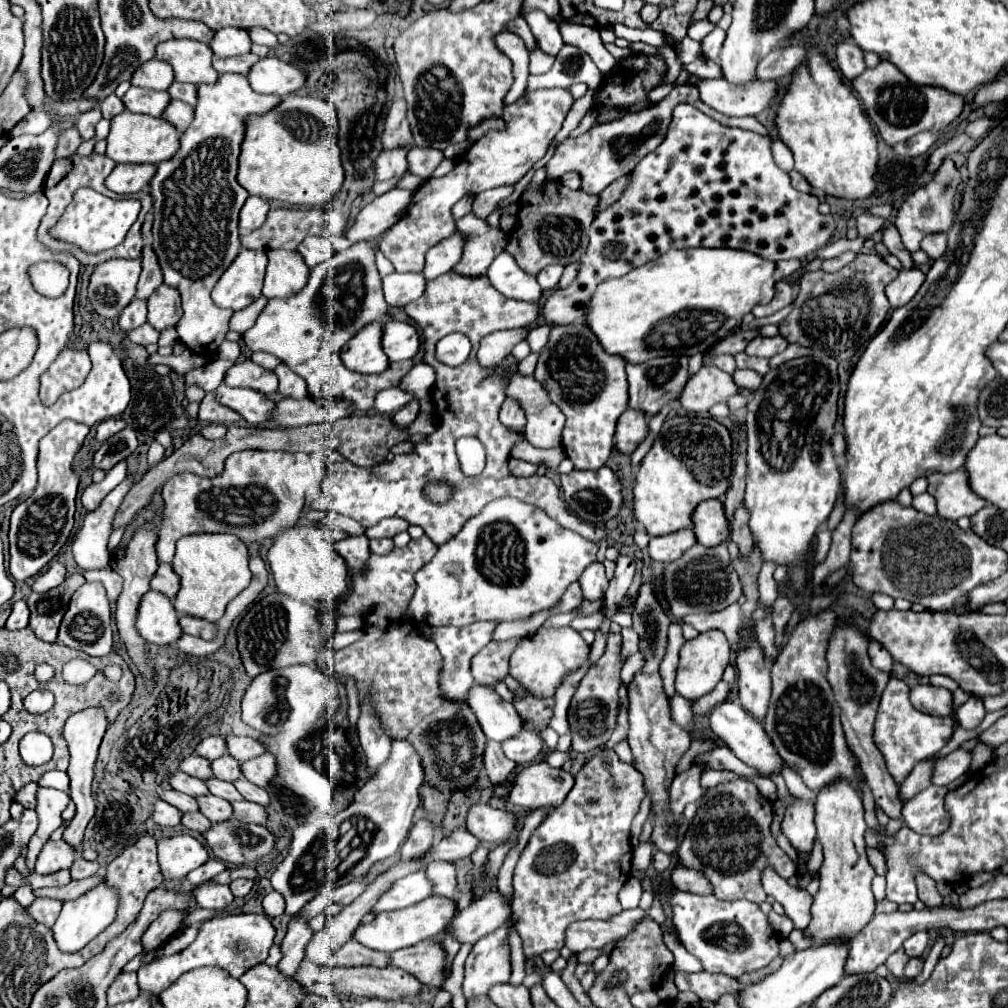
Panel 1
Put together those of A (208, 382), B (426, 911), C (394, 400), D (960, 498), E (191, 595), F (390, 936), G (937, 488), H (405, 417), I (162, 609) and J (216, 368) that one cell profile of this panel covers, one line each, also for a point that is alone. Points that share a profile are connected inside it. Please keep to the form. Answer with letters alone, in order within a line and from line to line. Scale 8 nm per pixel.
A J
B F
C
D G
E
H
I

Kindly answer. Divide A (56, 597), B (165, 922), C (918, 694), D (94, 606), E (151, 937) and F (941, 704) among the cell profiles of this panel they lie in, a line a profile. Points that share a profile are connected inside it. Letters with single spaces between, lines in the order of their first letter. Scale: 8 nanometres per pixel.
A
B E
C F
D

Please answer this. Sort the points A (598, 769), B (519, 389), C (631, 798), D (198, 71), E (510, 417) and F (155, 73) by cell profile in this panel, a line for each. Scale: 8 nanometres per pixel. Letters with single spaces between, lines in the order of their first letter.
A C
B
D
E
F

